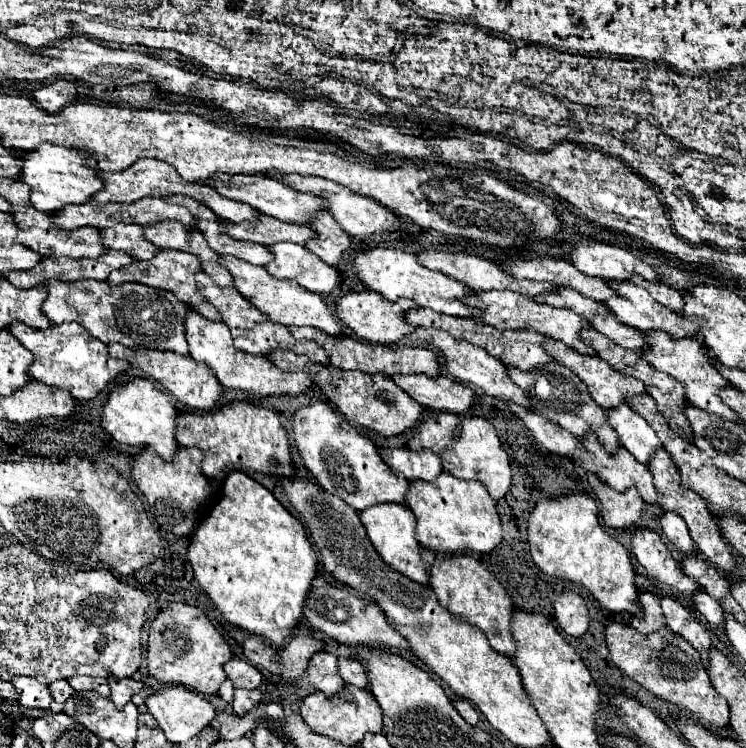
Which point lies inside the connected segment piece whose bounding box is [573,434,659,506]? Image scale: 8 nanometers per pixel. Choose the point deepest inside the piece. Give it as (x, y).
(620, 470)

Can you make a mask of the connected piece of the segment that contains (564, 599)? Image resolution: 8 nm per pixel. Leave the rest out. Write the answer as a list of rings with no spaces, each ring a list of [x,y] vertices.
[[[563,592],[555,600],[555,616],[563,632],[581,638],[589,630],[589,610],[583,598],[575,592]]]

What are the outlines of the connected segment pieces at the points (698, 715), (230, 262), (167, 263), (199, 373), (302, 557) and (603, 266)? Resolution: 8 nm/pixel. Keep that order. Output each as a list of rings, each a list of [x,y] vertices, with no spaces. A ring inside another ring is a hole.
[[[617,622],[607,626],[605,638],[609,656],[615,666],[635,682],[639,682],[645,690],[653,692],[665,702],[675,704],[679,710],[687,710],[701,726],[709,730],[723,730],[729,724],[727,702],[713,690],[699,652],[685,638],[681,638],[667,626],[651,636],[645,636],[635,628]]]
[[[221,256],[221,264],[225,264],[227,270],[233,274],[235,288],[249,302],[253,302],[253,306],[263,310],[263,314],[269,314],[273,318],[273,322],[279,322],[285,326],[313,326],[313,328],[319,328],[331,336],[337,336],[337,338],[343,336],[343,328],[341,328],[335,312],[329,310],[329,304],[323,296],[305,290],[299,282],[277,280],[265,268],[253,266],[249,262],[233,258],[233,256]]]
[[[161,250],[161,254],[157,254],[157,258],[153,258],[153,262],[137,260],[131,266],[123,266],[121,270],[113,270],[113,274],[107,278],[107,282],[109,284],[139,282],[139,284],[147,284],[147,286],[153,286],[153,288],[171,290],[173,294],[177,294],[177,298],[181,298],[183,302],[189,302],[195,312],[199,310],[205,318],[215,320],[215,322],[223,322],[221,314],[211,304],[205,302],[205,296],[197,288],[197,282],[195,282],[197,272],[201,272],[201,262],[197,260],[197,256],[193,256],[189,252],[179,252],[179,250]]]
[[[125,350],[125,356],[131,362],[131,366],[145,370],[149,378],[163,384],[165,390],[169,390],[179,402],[187,404],[189,408],[203,410],[203,412],[211,412],[219,408],[223,386],[219,378],[215,376],[215,372],[209,366],[205,366],[205,362],[195,362],[189,356],[181,356],[173,352],[159,352],[159,350]]]
[[[233,472],[223,484],[223,498],[193,534],[187,554],[195,578],[221,610],[223,618],[253,634],[261,634],[271,646],[283,646],[303,618],[303,602],[319,570],[319,558],[303,524],[259,482],[243,472]]]
[[[581,242],[571,254],[573,266],[587,276],[611,280],[629,280],[633,274],[641,274],[649,282],[661,282],[659,274],[645,260],[633,252],[601,242]]]

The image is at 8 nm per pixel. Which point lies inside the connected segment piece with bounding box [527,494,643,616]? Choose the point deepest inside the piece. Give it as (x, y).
(567, 541)

